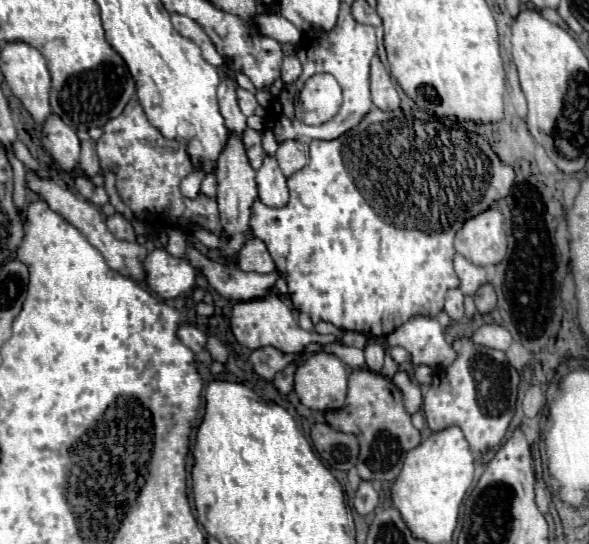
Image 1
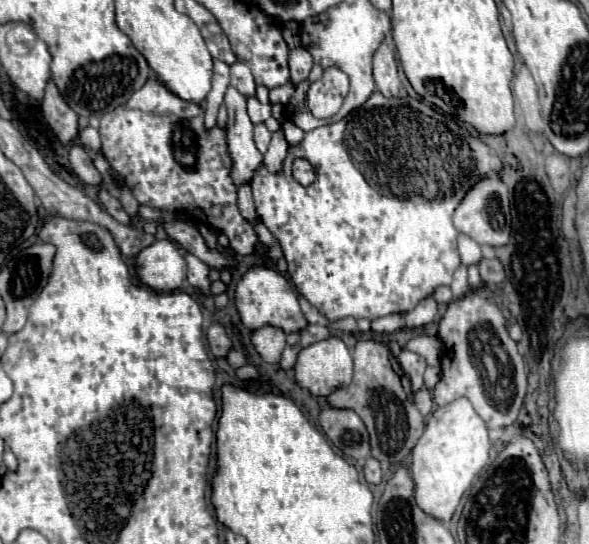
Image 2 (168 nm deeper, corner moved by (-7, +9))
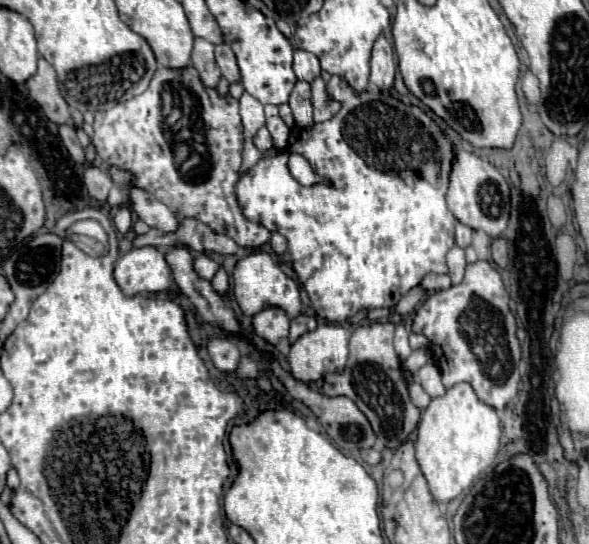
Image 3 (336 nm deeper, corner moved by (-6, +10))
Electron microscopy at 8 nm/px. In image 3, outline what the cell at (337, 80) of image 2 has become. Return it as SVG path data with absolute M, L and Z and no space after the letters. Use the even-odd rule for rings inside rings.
M332 75L326 88L328 96L340 100L344 108L354 108L340 110L334 118L304 128L302 138L298 136L288 150L260 158L258 164L238 180L236 194L248 220L288 240L292 268L304 284L316 314L326 322L344 324L346 318L360 310L394 308L400 298L430 272L448 274L446 254L454 246L456 218L446 206L446 192L456 148L426 112L416 112L414 116L406 104L392 96L384 96L378 90L356 94L337 75ZM294 150L304 154L317 173L332 184L300 186L286 168L288 154Z

